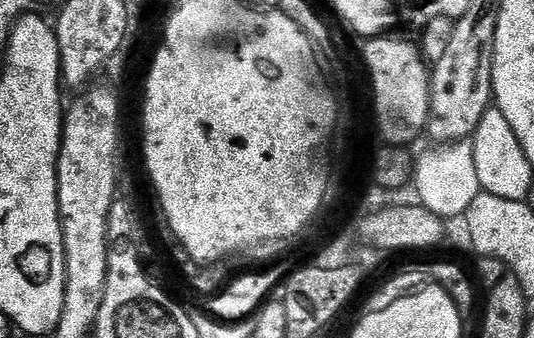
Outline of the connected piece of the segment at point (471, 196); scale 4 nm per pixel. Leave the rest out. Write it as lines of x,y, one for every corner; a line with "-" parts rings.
469,141
449,143
437,148
430,148
414,166
412,188
416,190
419,205
432,212
438,218
463,217
470,204
483,192
476,169
476,152

